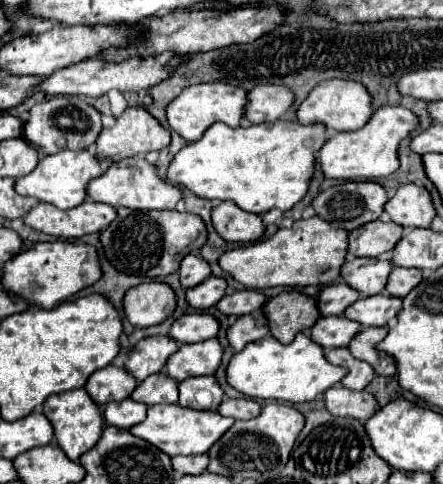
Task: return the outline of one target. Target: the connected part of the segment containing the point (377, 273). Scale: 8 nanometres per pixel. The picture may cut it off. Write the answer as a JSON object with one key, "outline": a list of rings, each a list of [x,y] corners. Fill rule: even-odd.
{"outline":[[[355,258],[343,264],[341,276],[361,296],[375,296],[385,290],[391,270],[389,258]]]}

